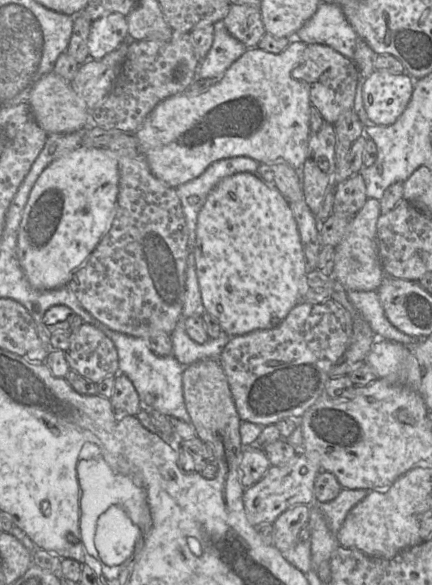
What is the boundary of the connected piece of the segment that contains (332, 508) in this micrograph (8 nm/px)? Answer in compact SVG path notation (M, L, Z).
M344 489L332 501L319 503L327 525L334 536L343 525L349 511L362 501L369 491L364 489Z

